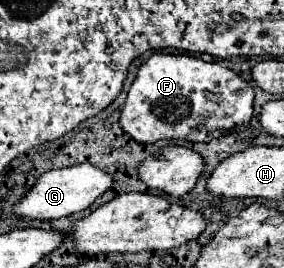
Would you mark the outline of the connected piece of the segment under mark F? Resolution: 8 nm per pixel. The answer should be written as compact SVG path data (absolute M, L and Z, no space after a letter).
M153 53L137 69L119 123L137 143L155 143L159 139L187 139L197 143L219 139L235 127L239 127L239 131L247 129L251 115L253 87L235 71L193 55Z

